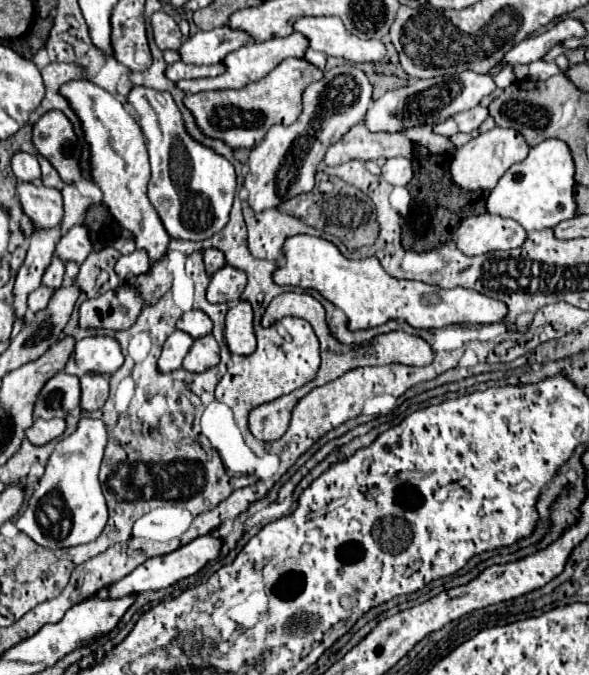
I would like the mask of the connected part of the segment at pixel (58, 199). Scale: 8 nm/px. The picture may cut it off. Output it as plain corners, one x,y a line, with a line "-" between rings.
20,181
16,193
24,213
36,227
56,227
62,221
62,195
58,189

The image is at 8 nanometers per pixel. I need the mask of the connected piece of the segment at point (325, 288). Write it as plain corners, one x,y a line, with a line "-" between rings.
312,235
290,237
284,243
284,255
286,255
286,265
278,267
278,271
274,273
274,281
278,285
316,289
346,313
348,327
352,331
370,329
390,319
402,319
416,329
438,329
454,323
488,325
502,321
508,313
506,303
474,289
464,289
464,287
442,289
422,281
394,279
382,269
376,257
358,259
358,261
346,259
336,249
336,245
320,237

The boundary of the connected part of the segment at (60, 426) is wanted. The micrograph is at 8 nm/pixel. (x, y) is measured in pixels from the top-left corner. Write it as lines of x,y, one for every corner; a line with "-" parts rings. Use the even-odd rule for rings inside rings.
34,419
32,427
26,429
26,437
34,445
46,445
48,441
60,437
64,433
64,429
66,429
66,425
62,419
50,419
50,421

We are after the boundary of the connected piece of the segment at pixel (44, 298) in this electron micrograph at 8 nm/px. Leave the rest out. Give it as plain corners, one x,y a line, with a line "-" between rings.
40,285
38,289
34,289
28,295
28,309
30,309
30,313
36,313
42,307
46,307
46,303
50,301
50,295
52,295
52,289
46,287
46,285

